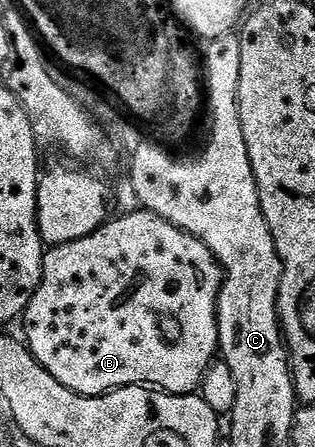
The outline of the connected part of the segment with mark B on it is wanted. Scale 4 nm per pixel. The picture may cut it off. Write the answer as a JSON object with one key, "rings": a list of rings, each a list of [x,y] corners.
{"rings":[[[137,212],[126,213],[118,218],[115,216],[96,231],[92,231],[92,235],[47,248],[43,252],[40,287],[34,292],[26,312],[22,314],[20,326],[26,332],[24,344],[30,354],[41,363],[44,371],[48,371],[48,375],[52,375],[52,379],[56,379],[56,383],[68,387],[73,393],[101,395],[112,393],[115,389],[126,389],[130,385],[153,387],[163,393],[192,393],[201,386],[208,367],[214,364],[219,352],[218,293],[222,289],[224,276],[222,266],[214,260],[212,251],[200,239],[160,219],[160,215]]]}

